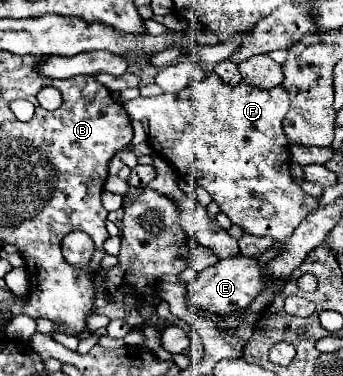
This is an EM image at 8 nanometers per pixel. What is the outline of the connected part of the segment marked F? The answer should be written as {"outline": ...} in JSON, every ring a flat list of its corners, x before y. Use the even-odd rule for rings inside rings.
{"outline":[[215,72,205,80,193,82,179,94,161,94,155,97,139,96,125,102,125,110,133,120,149,120,149,146,165,158,185,182,195,182,205,188,217,202,219,210,229,216,233,224,253,236,269,236,277,242,291,236,291,232,305,220,307,214,319,208,319,198,305,194,291,176,291,152,283,134,281,122,289,112,289,96,283,86,269,90,251,88,239,82,235,86,223,84]]}

